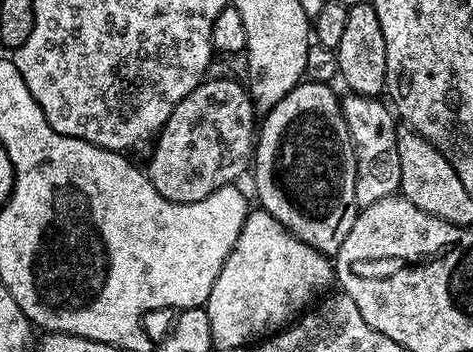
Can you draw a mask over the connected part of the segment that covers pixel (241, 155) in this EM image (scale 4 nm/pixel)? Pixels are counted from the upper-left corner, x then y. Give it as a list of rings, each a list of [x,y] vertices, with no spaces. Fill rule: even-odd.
[[[211,79],[199,83],[189,97],[185,97],[163,122],[154,140],[151,160],[145,163],[148,179],[153,189],[174,203],[192,203],[209,197],[217,189],[234,184],[243,174],[248,174],[253,163],[257,142],[257,108],[251,101],[248,88],[235,79]]]

